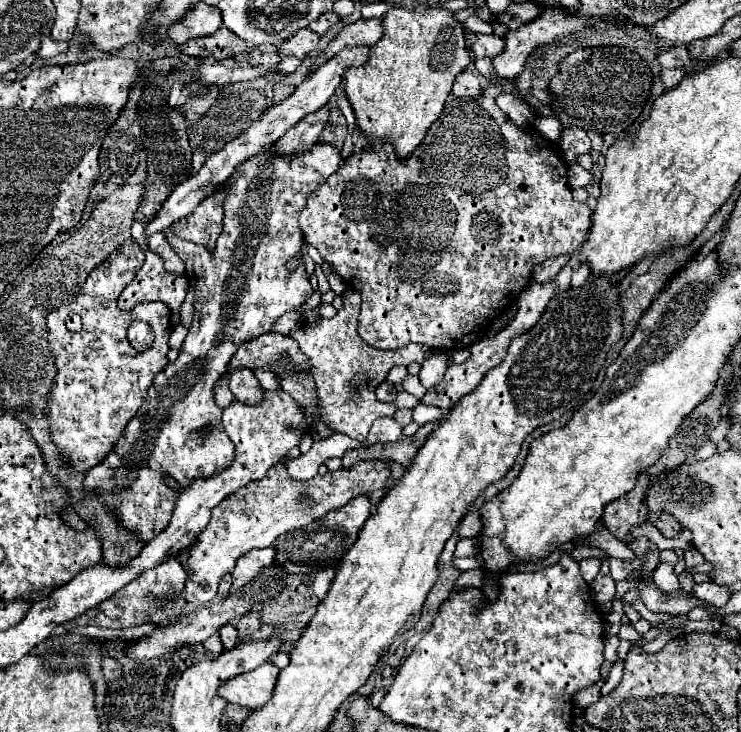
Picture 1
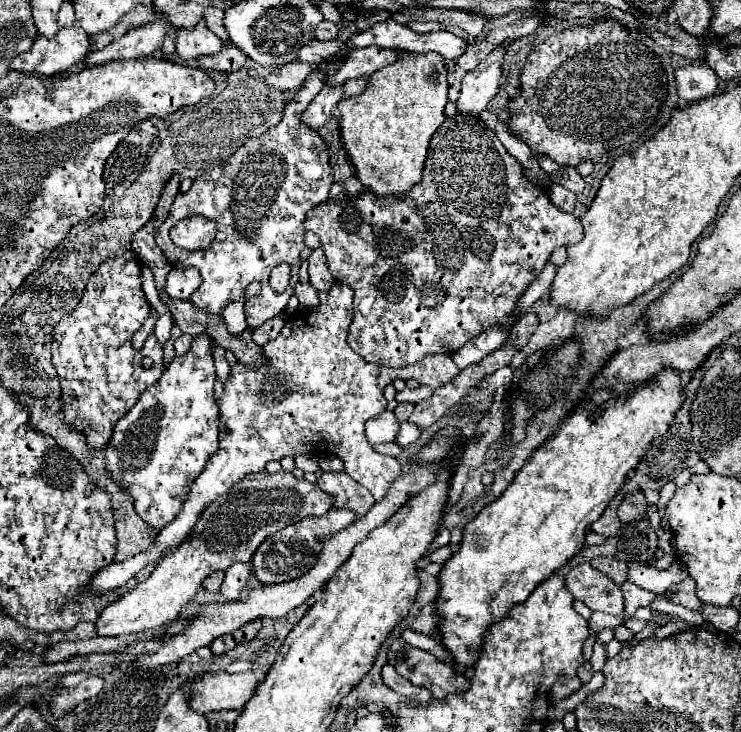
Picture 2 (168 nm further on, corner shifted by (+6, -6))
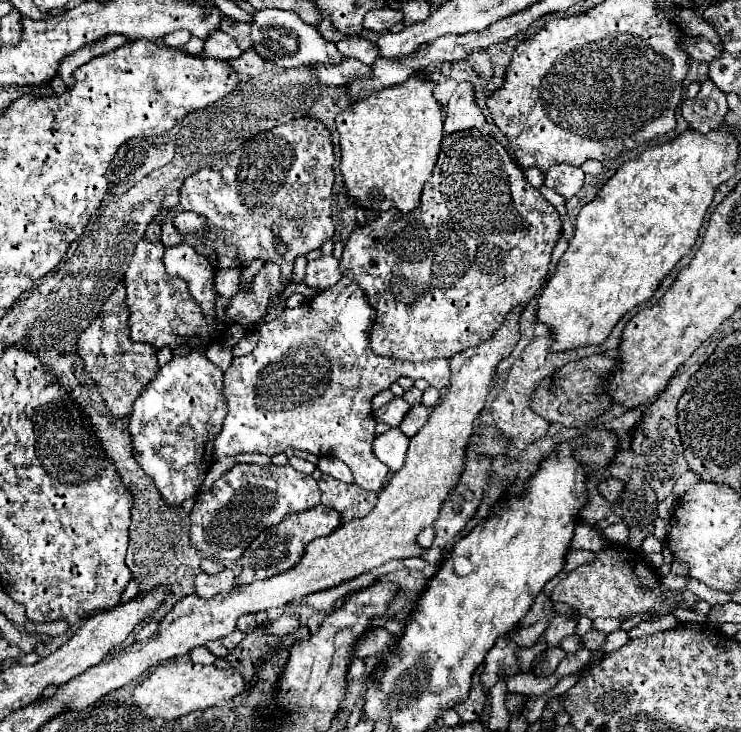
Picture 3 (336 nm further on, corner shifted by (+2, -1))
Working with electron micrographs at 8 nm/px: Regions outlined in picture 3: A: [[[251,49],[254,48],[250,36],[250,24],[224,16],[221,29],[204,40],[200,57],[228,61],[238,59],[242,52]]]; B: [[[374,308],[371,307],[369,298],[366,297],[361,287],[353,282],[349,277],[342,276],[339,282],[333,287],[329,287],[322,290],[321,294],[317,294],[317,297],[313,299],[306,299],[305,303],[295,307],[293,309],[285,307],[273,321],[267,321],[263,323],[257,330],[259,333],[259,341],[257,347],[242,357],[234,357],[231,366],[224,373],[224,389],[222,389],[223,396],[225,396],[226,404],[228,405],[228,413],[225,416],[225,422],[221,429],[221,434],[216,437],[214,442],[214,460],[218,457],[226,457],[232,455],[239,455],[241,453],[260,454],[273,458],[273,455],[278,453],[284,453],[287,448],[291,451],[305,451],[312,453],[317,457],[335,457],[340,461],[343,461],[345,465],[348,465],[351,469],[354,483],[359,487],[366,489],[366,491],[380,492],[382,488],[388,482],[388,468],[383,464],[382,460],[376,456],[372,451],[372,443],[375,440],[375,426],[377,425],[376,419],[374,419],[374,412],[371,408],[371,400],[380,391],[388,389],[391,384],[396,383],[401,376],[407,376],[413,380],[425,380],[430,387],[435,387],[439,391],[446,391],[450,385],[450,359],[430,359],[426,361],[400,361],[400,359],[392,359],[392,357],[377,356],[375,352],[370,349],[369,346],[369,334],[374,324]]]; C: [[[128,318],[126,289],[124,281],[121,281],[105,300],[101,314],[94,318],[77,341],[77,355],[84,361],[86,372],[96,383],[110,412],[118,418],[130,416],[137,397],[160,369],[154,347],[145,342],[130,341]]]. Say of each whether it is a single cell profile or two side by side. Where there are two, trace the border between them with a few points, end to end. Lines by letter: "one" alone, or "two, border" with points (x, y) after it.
A: two, border (219, 30), (227, 32), (242, 51)
B: one
C: one

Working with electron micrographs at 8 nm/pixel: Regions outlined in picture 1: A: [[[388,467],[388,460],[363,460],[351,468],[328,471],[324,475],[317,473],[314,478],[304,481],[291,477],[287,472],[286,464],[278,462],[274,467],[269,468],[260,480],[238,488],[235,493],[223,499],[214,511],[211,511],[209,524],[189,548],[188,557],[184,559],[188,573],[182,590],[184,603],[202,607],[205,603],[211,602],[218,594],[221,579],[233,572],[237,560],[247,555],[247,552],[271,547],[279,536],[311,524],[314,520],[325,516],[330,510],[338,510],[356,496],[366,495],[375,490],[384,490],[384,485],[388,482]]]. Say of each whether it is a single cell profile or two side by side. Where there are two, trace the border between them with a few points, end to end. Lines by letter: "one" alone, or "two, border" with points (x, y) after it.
A: one

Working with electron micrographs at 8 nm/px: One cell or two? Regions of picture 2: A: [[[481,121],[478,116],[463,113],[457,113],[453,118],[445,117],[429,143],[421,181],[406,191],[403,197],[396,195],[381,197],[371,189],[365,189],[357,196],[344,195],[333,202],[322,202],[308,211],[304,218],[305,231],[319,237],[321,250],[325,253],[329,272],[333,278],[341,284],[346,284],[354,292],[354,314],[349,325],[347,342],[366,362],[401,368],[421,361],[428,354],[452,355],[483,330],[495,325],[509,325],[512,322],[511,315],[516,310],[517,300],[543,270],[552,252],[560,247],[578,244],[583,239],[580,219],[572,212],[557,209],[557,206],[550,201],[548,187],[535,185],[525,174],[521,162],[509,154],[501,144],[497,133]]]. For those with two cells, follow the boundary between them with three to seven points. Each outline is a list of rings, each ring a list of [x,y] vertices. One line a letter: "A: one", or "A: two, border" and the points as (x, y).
A: one

